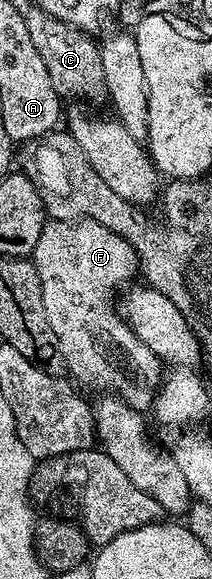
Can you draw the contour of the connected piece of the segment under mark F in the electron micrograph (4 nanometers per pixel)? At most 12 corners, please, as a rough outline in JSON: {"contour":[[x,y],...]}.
{"contour":[[50,220],[32,261],[69,377],[149,411],[164,362],[114,290],[134,245]]}

